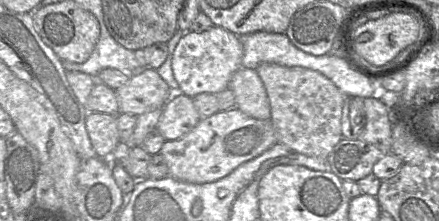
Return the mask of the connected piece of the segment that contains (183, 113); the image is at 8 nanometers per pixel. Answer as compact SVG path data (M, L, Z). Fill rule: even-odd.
M173 91L173 96L163 106L156 130L166 141L177 140L188 134L201 121L193 98L181 91Z

